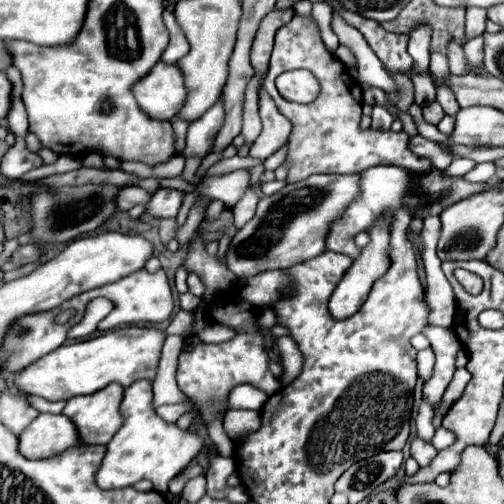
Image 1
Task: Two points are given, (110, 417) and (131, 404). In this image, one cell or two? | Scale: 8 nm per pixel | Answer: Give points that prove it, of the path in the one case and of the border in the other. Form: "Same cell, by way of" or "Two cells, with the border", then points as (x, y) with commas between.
Two cells, with the border (105, 445), (108, 444), (108, 442), (116, 435), (116, 432), (120, 429), (120, 426), (122, 426), (123, 420), (119, 409), (125, 389)

